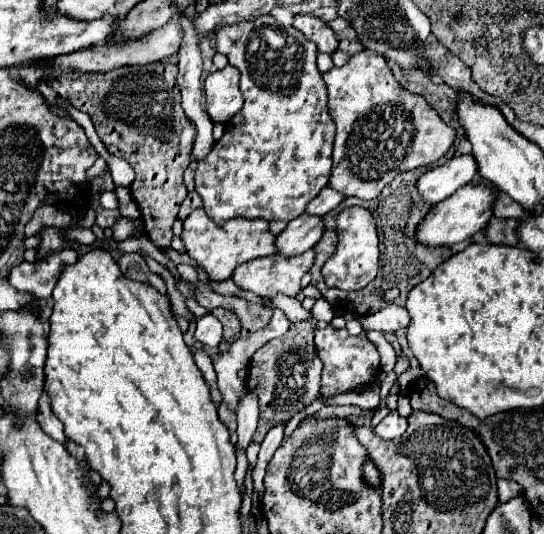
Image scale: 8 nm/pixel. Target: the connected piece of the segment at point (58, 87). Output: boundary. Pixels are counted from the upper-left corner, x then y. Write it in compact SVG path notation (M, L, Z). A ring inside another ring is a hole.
M151 63L145 67L119 67L117 71L109 71L109 75L65 75L65 79L57 79L57 83L49 83L59 97L65 97L69 105L87 113L95 125L97 135L105 143L107 151L115 157L129 161L135 169L137 179L131 185L131 195L135 203L139 203L141 219L147 237L161 251L171 247L171 227L177 219L179 207L187 197L187 189L183 185L183 171L187 169L189 149L193 149L193 123L185 119L181 111L181 95L177 85L177 67L171 63Z

